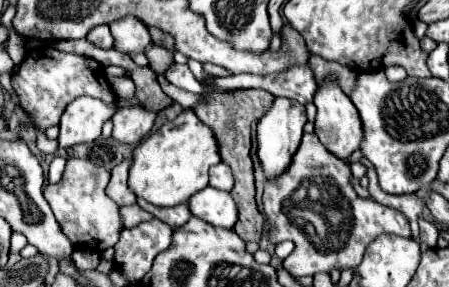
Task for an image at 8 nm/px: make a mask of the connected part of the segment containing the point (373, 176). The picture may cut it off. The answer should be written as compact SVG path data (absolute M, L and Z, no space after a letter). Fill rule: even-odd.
M369 168L369 170L367 170L367 178L369 178L369 192L371 192L371 198L373 198L375 202L383 204L383 206L389 206L389 208L395 208L395 210L403 212L403 214L409 218L409 222L411 222L411 238L421 244L421 250L423 250L423 252L429 250L429 246L419 240L419 226L417 226L417 218L419 218L419 214L421 214L423 208L425 208L425 198L417 198L415 194L411 194L411 196L407 196L407 194L405 194L405 196L393 196L393 194L383 192L381 186L379 186L379 182L377 182L377 172L375 172L375 168Z

